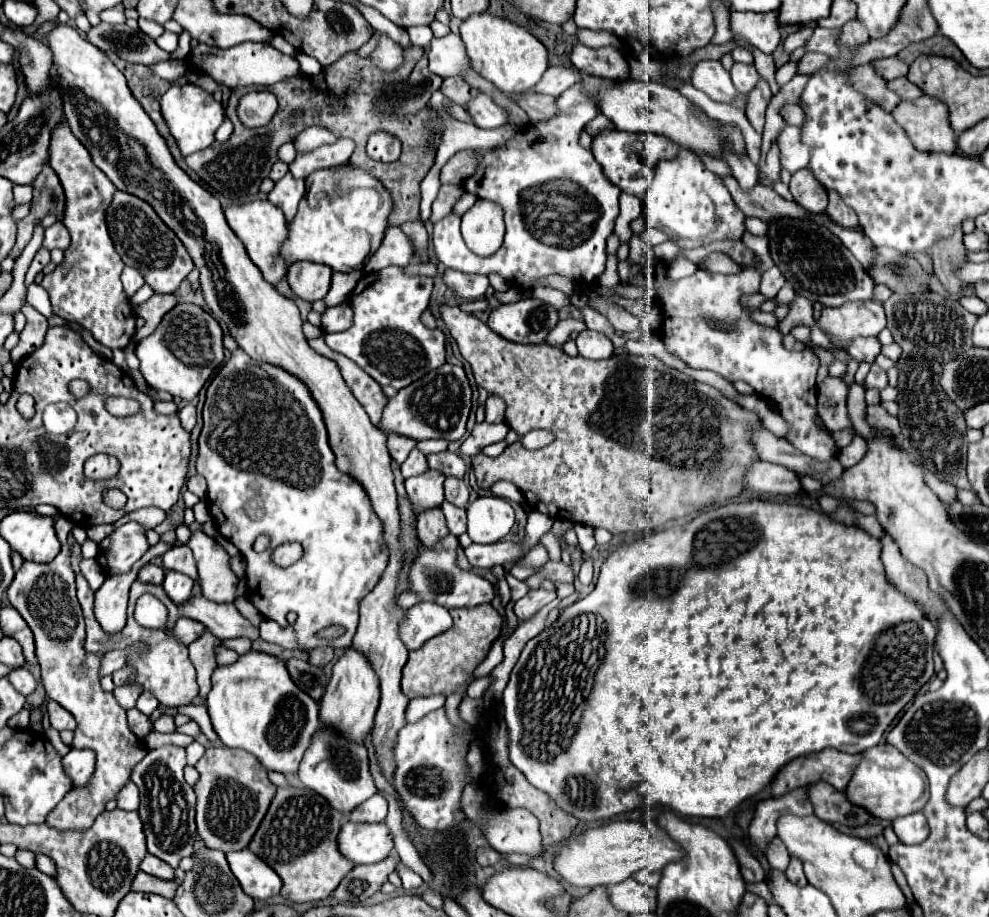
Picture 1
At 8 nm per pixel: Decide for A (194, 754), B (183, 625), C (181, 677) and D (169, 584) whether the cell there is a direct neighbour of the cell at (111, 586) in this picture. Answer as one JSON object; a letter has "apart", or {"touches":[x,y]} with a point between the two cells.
{"A":"apart","B":"apart","C":{"touches":[125,612]},"D":"apart"}

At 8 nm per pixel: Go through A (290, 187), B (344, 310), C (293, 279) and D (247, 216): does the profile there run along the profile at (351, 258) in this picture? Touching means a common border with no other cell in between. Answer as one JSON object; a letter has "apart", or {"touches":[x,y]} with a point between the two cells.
{"A":{"touches":[300,201]},"B":"apart","C":{"touches":[313,262]},"D":{"touches":[285,243]}}

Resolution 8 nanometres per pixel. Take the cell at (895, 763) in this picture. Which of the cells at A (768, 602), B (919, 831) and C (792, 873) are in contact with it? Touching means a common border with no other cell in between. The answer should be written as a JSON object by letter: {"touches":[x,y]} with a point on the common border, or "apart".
{"A":{"touches":[870,747]},"B":{"touches":[906,815]},"C":"apart"}

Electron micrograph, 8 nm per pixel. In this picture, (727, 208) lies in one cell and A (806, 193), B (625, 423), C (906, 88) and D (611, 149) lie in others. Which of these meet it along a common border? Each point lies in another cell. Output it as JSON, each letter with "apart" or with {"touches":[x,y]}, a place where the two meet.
{"A":"apart","B":"apart","C":"apart","D":{"touches":[657,168]}}

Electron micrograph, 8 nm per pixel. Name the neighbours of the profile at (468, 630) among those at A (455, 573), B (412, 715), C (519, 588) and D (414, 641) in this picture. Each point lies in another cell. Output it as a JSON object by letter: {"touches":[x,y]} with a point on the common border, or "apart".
{"A":{"touches":[470,607]},"B":{"touches":[429,696]},"C":"apart","D":{"touches":[439,634]}}

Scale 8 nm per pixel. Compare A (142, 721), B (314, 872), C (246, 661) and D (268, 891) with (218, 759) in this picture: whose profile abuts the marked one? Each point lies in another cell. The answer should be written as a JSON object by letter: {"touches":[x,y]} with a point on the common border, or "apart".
{"A":"apart","B":{"touches":[263,818]},"C":{"touches":[246,752]},"D":{"touches":[237,850]}}

